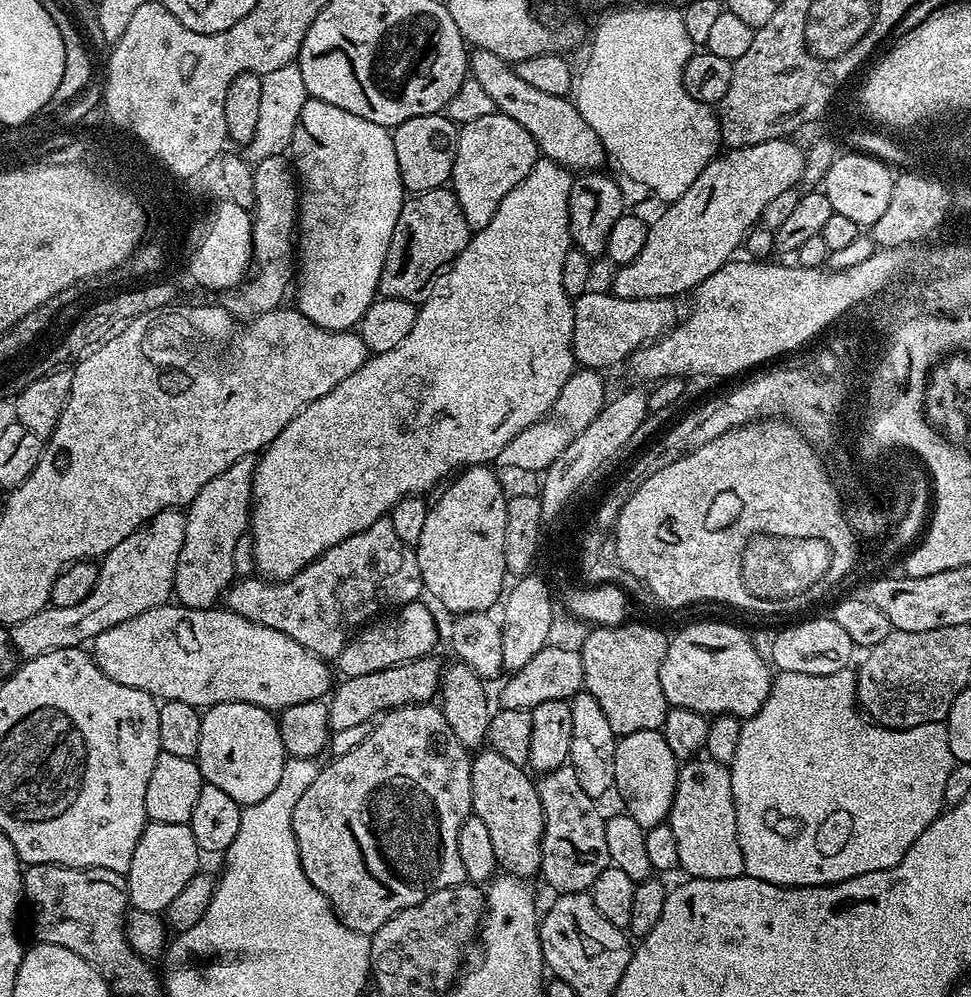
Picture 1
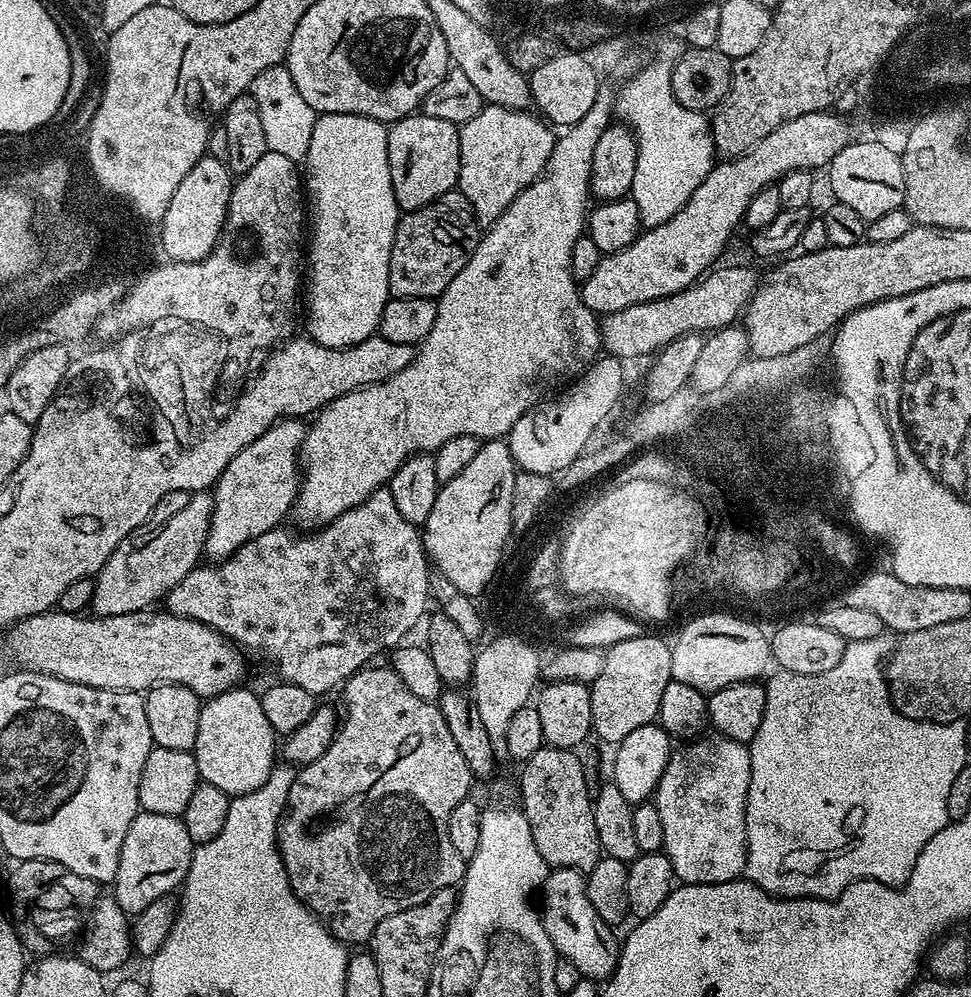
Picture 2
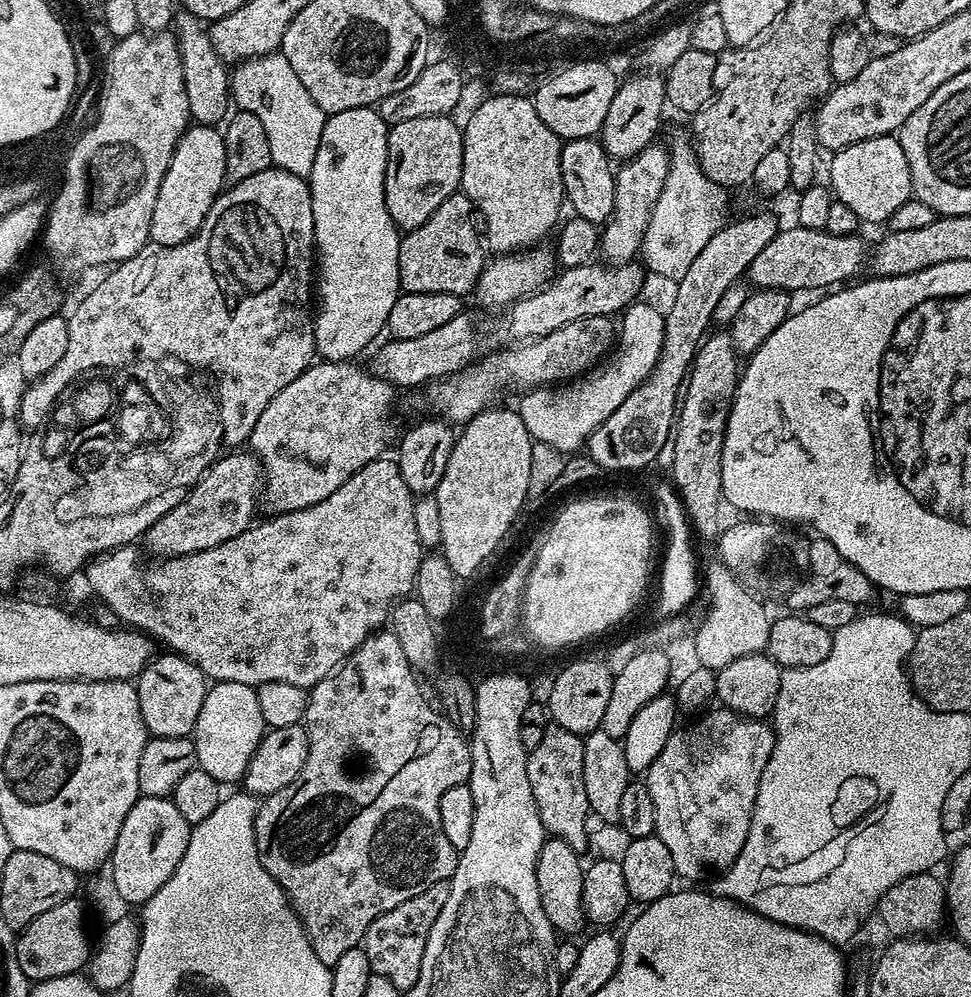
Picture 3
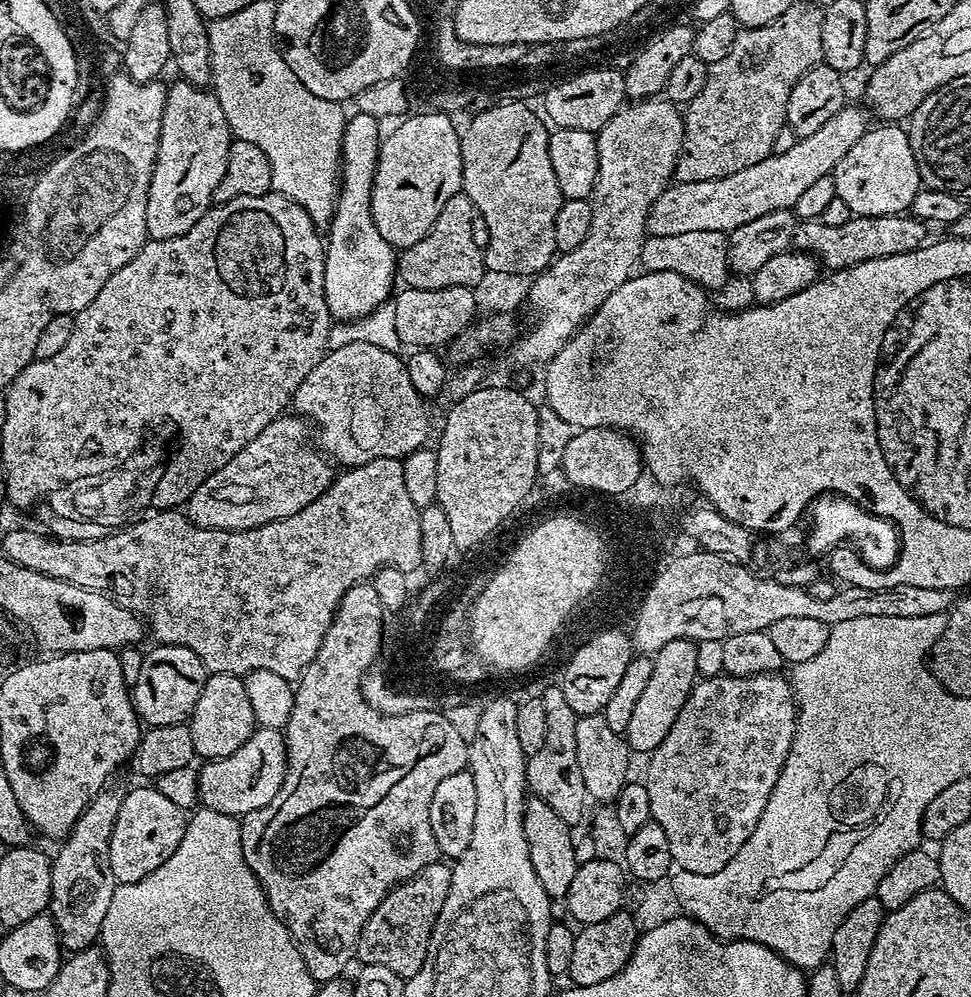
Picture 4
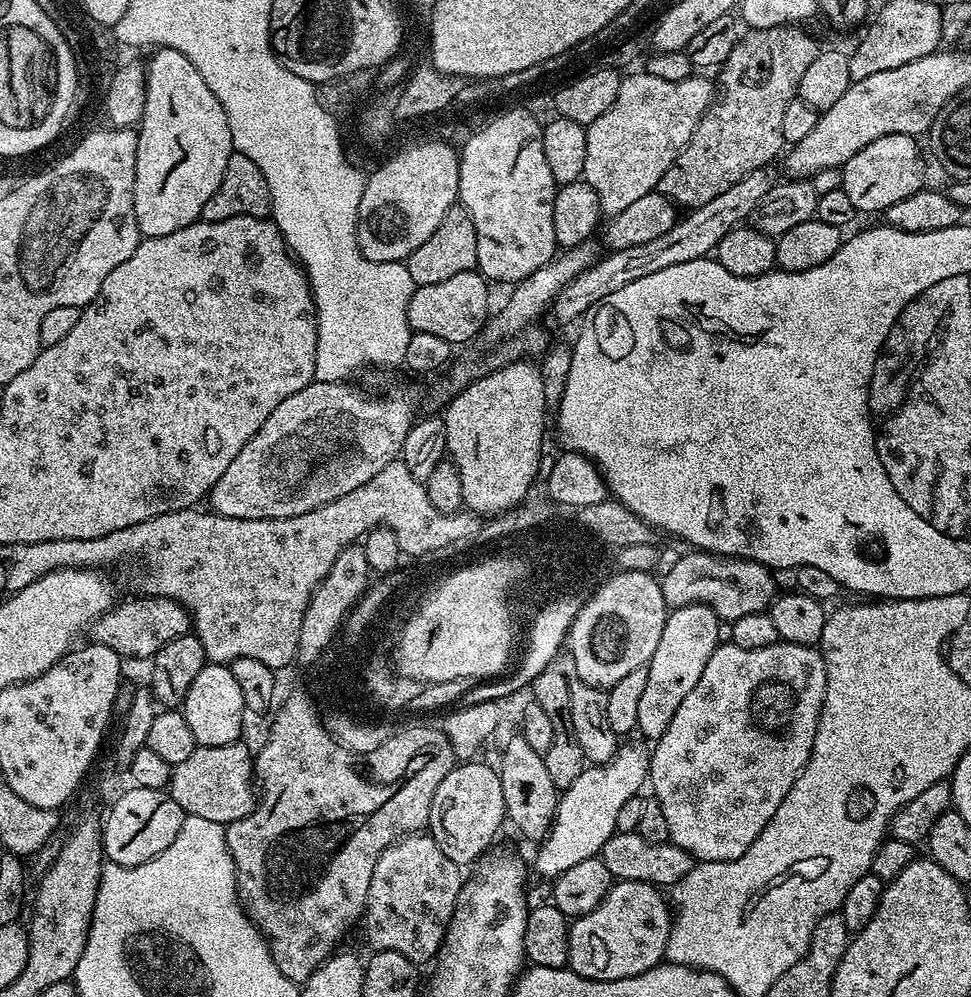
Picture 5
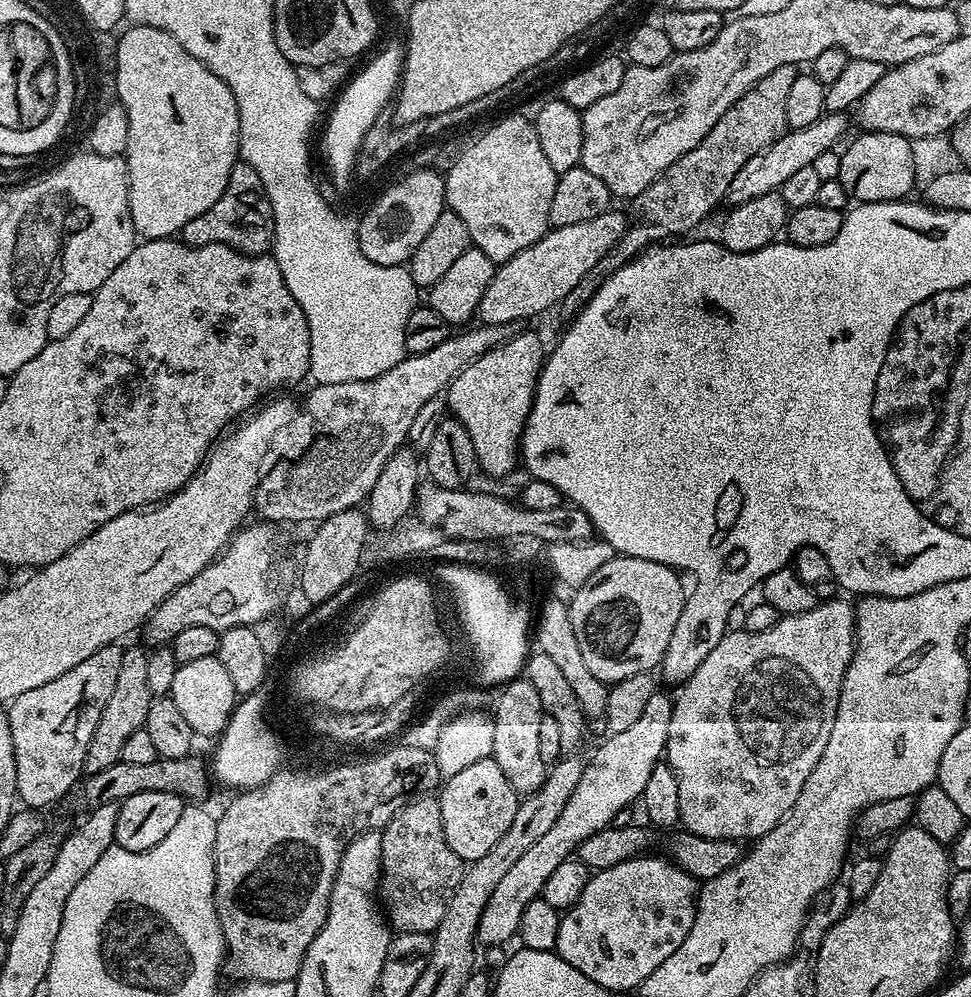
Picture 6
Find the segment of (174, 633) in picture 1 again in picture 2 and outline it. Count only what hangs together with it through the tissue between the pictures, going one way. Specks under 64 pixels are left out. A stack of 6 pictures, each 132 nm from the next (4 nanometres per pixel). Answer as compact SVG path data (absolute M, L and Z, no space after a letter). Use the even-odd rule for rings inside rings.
M53 610L20 620L3 633L4 652L17 669L25 672L49 672L70 680L115 692L143 693L157 684L181 684L202 698L217 696L237 687L244 676L245 653L235 640L227 640L218 630L188 616L176 616L167 610L145 610L117 616L80 615Z

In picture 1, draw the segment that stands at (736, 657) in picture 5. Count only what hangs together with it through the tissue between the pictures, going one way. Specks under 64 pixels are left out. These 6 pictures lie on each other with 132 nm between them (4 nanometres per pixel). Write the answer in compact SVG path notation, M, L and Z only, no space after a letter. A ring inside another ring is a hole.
M693 758L681 763L674 802L666 823L674 832L678 868L680 872L685 872L685 877L721 880L744 875L742 850L738 846L732 773L725 765L707 758Z

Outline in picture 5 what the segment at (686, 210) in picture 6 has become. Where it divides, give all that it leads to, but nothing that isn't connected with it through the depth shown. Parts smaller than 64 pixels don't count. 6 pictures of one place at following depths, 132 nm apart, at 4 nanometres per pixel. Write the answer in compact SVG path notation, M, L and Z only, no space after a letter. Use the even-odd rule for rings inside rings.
M800 26L753 28L741 35L734 50L730 50L730 58L726 58L726 62L718 69L720 84L718 80L714 88L714 99L698 122L690 142L678 154L670 170L662 174L658 190L667 200L684 210L702 206L710 202L710 198L726 194L726 190L730 190L734 182L742 182L746 174L759 168L768 168L771 160L785 151L782 114L786 106L790 106L790 102L797 99L802 74L822 50L821 45L816 45L815 38L807 36L802 29Z

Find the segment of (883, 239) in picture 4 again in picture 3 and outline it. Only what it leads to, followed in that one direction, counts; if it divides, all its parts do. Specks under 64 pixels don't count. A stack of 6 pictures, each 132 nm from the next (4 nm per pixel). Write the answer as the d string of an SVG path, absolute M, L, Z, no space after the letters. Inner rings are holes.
M791 227L781 230L774 242L770 242L770 246L766 246L766 250L762 250L749 266L747 279L752 279L757 289L779 288L789 294L797 294L803 288L831 289L849 281L852 271L863 260L865 263L866 248L864 252L864 244L859 235L839 236L822 228Z

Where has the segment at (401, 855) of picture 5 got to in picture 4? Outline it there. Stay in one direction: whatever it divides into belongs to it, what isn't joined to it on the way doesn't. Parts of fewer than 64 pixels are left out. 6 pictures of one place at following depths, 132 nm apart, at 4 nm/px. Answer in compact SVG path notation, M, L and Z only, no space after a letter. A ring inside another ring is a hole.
M437 862L414 874L414 878L390 889L362 926L356 960L361 965L387 966L394 970L394 974L405 978L418 974L428 957L434 926L438 922L438 914L442 914L442 906L446 906L451 881L451 867L447 863Z

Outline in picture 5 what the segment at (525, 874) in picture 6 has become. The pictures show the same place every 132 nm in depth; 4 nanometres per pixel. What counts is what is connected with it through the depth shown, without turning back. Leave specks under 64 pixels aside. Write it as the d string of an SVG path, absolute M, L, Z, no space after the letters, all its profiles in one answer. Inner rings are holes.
M647 743L624 744L617 747L614 758L605 764L585 767L578 778L559 797L556 816L548 837L539 841L536 852L536 872L540 876L555 878L570 866L586 862L587 858L599 855L606 841L616 832L616 821L621 807L631 799L641 795L640 787L645 787L648 779L650 748Z

